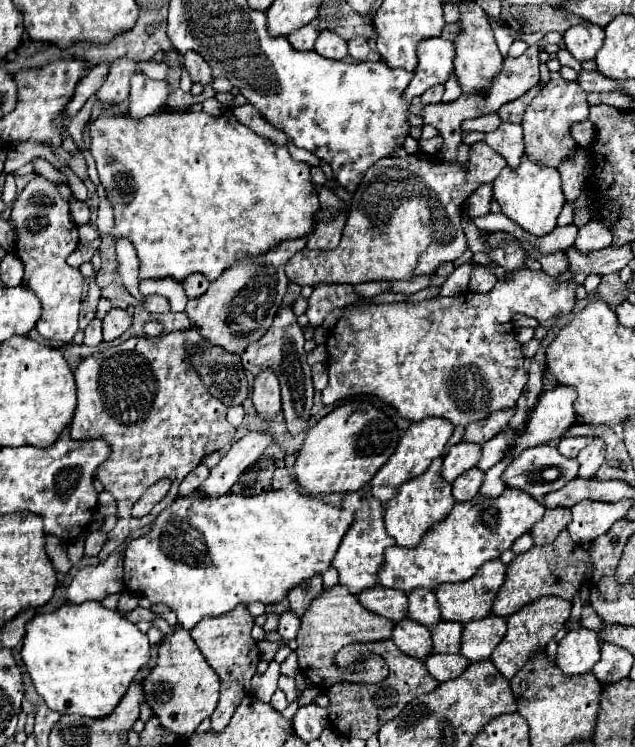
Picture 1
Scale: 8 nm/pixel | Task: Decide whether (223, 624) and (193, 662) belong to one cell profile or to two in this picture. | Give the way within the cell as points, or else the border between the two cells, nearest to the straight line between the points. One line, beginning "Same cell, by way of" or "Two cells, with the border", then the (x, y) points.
Two cells, with the border (191, 630), (192, 639), (196, 642), (206, 661), (216, 671), (220, 680), (219, 699), (210, 718)

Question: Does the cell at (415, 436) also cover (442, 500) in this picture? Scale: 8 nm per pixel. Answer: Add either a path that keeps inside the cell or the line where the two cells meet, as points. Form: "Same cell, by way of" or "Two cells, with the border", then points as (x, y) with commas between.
Two cells, with the border (385, 504), (396, 495), (397, 488), (404, 481), (419, 477), (432, 464), (434, 459), (443, 456)

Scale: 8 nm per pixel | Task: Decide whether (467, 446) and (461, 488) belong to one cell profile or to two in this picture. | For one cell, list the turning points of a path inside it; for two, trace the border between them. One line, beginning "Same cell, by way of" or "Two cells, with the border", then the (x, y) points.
Two cells, with the border (452, 484), (456, 477), (477, 466)

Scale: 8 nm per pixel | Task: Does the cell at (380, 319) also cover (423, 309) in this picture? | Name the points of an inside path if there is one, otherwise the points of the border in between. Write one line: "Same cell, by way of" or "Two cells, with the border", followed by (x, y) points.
Same cell, by way of (382, 314), (395, 318)

